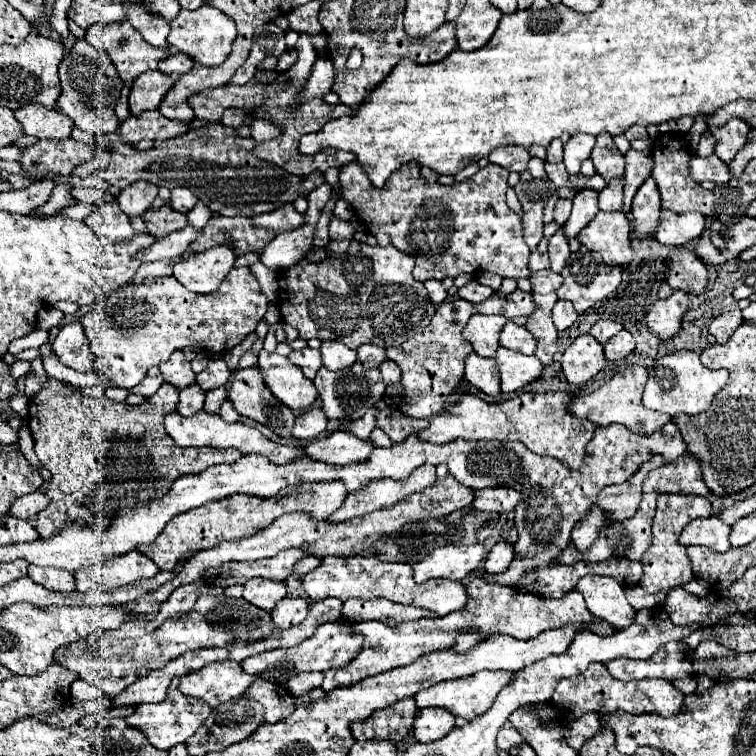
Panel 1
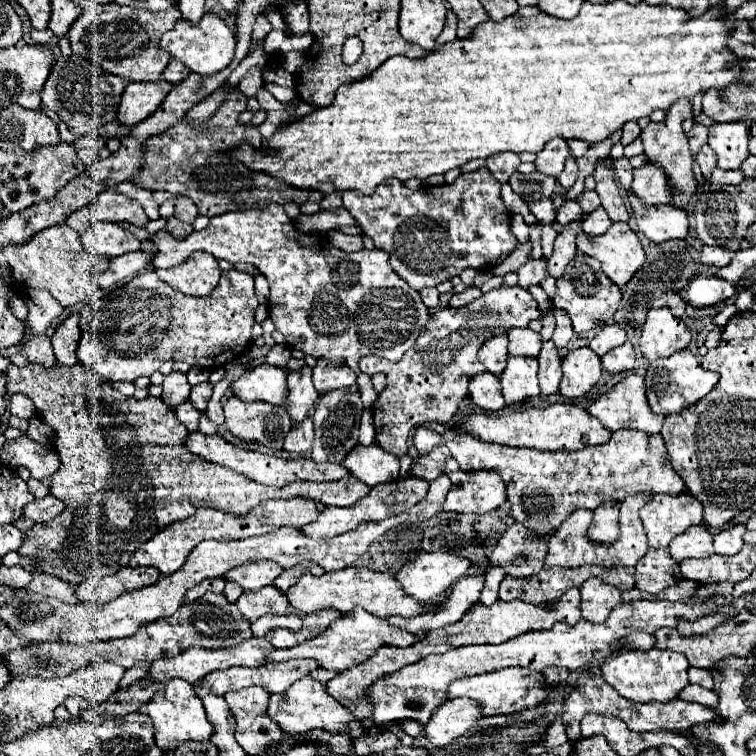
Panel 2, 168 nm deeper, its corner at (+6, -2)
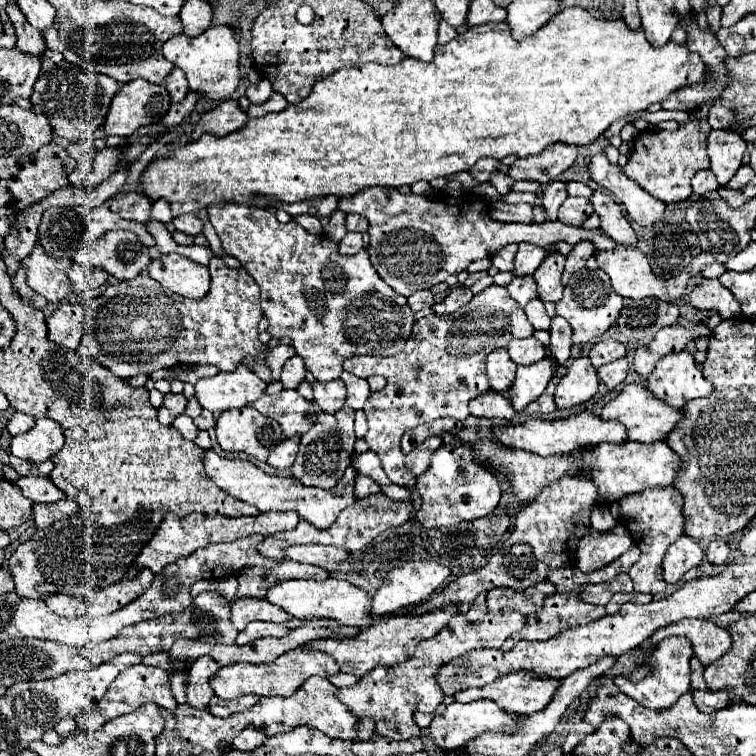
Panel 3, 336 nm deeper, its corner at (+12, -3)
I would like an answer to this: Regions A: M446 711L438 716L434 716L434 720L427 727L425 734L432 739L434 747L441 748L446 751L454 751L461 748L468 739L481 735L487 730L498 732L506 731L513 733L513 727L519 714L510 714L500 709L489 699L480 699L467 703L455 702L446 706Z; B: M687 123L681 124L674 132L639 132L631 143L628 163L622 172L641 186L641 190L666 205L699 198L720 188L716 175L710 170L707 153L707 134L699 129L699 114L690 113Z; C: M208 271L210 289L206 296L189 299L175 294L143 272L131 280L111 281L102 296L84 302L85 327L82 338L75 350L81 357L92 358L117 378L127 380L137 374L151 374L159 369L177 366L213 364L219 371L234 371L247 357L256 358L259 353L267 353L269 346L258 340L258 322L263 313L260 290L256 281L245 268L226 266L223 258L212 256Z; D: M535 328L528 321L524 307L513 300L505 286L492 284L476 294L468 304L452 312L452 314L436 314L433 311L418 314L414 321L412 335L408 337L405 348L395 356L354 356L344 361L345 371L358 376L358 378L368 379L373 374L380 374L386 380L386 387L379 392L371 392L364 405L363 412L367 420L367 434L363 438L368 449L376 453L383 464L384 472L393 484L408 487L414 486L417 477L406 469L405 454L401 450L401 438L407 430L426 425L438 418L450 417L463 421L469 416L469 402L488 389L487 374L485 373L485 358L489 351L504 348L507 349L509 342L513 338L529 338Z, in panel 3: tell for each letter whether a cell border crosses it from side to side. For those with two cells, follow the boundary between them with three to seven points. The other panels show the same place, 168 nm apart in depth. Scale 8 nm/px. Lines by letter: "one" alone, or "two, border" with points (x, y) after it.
A: one
B: two, border (709, 167), (698, 169), (693, 174), (690, 181), (692, 197)
C: one
D: one

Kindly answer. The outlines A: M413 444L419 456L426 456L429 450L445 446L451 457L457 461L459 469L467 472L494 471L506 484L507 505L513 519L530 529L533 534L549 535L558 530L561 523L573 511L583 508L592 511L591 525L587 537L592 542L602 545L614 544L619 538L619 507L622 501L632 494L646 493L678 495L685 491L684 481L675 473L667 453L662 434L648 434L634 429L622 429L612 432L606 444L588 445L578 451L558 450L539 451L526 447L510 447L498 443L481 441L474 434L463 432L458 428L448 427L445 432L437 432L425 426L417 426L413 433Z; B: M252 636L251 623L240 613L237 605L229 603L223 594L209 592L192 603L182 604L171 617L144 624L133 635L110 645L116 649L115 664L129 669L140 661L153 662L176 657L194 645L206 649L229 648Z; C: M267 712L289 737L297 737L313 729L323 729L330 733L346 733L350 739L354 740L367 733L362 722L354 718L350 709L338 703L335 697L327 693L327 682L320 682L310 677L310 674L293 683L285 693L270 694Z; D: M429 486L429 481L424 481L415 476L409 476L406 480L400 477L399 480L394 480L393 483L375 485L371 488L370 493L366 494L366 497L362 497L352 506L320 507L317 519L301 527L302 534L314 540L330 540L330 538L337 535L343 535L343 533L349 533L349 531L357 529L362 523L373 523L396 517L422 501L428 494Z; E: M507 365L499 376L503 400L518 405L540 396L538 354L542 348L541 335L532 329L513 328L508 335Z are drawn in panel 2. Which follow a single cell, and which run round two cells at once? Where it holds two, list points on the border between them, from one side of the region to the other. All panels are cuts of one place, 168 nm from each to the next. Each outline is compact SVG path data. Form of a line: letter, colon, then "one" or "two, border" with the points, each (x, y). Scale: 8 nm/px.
A: two, border (620, 502), (615, 499), (606, 500), (592, 511)
B: one
C: one
D: one
E: two, border (509, 356), (523, 355), (536, 358)

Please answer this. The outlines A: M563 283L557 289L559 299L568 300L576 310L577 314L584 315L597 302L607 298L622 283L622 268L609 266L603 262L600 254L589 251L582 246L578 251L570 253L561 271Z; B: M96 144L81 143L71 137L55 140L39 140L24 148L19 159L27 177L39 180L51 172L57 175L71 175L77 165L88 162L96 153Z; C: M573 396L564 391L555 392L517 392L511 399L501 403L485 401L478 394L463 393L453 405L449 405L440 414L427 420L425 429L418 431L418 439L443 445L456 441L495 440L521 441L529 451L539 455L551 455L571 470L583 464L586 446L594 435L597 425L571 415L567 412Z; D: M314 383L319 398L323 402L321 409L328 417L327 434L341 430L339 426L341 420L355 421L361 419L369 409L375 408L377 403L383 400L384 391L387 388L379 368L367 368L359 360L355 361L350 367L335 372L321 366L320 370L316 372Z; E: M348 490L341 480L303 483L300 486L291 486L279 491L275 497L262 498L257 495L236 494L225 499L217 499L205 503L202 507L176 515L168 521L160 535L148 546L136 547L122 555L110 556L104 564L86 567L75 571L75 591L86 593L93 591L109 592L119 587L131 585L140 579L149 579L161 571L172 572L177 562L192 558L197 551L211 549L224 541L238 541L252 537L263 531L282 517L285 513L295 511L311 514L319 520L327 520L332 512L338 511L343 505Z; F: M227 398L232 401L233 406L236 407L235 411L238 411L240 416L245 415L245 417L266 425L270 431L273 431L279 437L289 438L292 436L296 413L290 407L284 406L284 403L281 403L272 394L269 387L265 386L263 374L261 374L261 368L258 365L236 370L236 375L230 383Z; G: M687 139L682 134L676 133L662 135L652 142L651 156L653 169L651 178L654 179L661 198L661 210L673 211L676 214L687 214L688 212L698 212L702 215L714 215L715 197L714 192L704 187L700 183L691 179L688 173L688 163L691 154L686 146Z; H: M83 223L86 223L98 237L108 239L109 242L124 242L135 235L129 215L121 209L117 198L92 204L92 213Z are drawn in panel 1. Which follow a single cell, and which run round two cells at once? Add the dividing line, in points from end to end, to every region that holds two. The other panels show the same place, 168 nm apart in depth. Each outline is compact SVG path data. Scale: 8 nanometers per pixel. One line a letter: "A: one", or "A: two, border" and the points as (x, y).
A: one
B: one
C: one
D: one
E: two, border (136, 550), (145, 554), (161, 569)
F: one
G: one
H: one

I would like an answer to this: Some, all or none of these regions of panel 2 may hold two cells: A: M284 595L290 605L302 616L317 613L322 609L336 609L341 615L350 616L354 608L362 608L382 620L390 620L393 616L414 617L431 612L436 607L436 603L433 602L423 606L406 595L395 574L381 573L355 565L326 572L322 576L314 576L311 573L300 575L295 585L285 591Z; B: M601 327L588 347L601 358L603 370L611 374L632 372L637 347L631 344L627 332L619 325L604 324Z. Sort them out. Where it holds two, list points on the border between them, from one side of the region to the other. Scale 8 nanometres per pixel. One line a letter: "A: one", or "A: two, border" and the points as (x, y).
A: one
B: two, border (628, 339), (618, 346), (611, 348), (601, 358)

